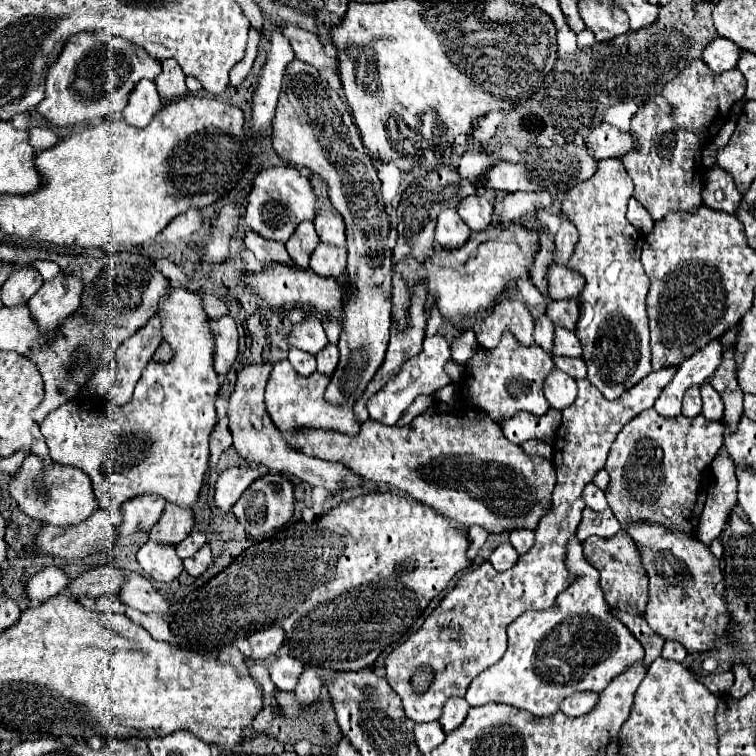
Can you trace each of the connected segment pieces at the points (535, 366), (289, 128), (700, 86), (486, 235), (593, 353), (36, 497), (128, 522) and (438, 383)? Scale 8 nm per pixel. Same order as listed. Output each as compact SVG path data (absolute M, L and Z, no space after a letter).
M509 331L499 345L491 351L479 349L465 365L461 379L461 393L469 395L469 405L479 407L491 419L511 417L517 411L549 411L549 403L543 395L543 381L553 369L553 359L539 345L523 345Z
M293 61L283 71L279 103L273 119L273 147L281 159L307 167L319 175L329 189L331 205L345 219L347 235L347 283L353 283L351 299L343 305L339 351L341 361L331 375L325 399L333 405L355 401L383 363L391 329L391 267L393 253L387 245L389 221L381 197L381 181L375 165L361 143L351 113L335 89L331 89L315 67Z
M701 59L691 61L689 67L685 67L663 87L663 97L673 105L673 117L677 127L697 133L703 141L715 137L723 127L721 121L707 121L707 119L727 119L727 113L731 111L733 103L743 99L743 95L745 95L745 79L739 69L731 69L717 75L709 71L709 67L701 63Z
M495 223L489 231L471 233L469 241L461 249L435 253L429 261L417 263L415 259L403 259L393 267L393 323L397 327L407 325L407 309L411 301L411 291L417 277L427 279L427 291L437 301L439 311L445 319L459 325L463 319L487 311L503 293L509 281L525 279L535 253L539 249L537 231L527 231L523 225Z
M603 159L599 161L597 173L585 181L575 185L561 205L563 213L575 223L579 229L579 241L569 259L569 267L579 271L587 285L581 291L581 317L577 323L577 337L583 345L583 361L587 363L589 375L587 379L605 395L605 399L617 399L627 387L637 385L651 373L651 357L649 357L649 327L647 327L647 311L645 297L649 293L649 277L641 267L641 249L643 235L627 221L627 201L633 193L633 181L627 175L623 163L619 159Z
M29 455L17 473L9 481L9 495L15 499L17 507L27 513L27 517L45 523L45 525L55 525L55 527L69 527L69 525L79 525L85 521L93 511L99 509L93 487L89 477L71 465L61 465L53 461L51 465L45 465L39 455Z
M139 495L123 505L123 525L121 535L131 535L137 531L149 531L161 517L165 509L165 499L161 495Z
M427 335L421 353L407 359L403 363L401 371L393 379L389 379L387 385L381 391L377 391L373 397L369 397L369 401L367 401L369 417L383 423L383 425L395 425L397 419L415 401L417 395L433 395L437 389L451 383L451 377L445 373L445 365L449 361L451 361L449 341L445 337L441 337L441 335Z

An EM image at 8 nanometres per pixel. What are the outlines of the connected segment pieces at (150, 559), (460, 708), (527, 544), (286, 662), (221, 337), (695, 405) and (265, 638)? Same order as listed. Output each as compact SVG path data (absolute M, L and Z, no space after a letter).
M151 539L139 549L137 561L143 571L159 583L171 583L183 571L183 561L177 557L175 547Z
M451 697L451 699L447 699L447 703L443 707L443 715L439 719L443 731L451 733L453 729L457 729L463 723L467 711L469 711L469 703L463 697Z
M529 529L511 531L511 545L515 547L515 551L519 551L519 555L525 555L533 547L533 535L535 533Z
M279 655L269 663L269 673L271 673L271 679L277 685L277 689L293 691L299 675L303 673L303 665L301 665L301 661L291 659L289 655Z
M225 315L223 319L211 321L211 331L215 335L215 371L217 371L217 375L225 375L237 357L237 343L239 343L237 323L231 315Z
M693 385L683 397L683 415L697 417L699 413L701 413L701 393L699 393L699 385Z
M267 627L263 631L257 631L249 637L249 643L253 647L251 659L265 659L269 655L275 655L285 641L281 627Z

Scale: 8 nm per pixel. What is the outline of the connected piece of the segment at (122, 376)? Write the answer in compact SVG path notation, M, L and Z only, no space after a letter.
M152 317L139 332L126 339L116 350L117 381L107 395L107 399L115 405L131 401L135 383L139 381L143 369L151 361L151 355L154 355L161 343L160 326L160 317Z

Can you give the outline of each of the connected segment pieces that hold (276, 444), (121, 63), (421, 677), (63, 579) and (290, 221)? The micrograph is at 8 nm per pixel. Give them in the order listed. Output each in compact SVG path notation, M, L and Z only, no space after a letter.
M261 363L261 365L249 365L245 367L239 375L237 375L237 383L235 383L235 391L231 393L229 399L229 429L233 435L233 447L237 449L237 453L249 461L249 463L257 463L257 465L265 465L269 471L277 471L277 473L289 473L295 475L297 479L309 483L309 485L317 485L317 487L325 487L331 493L339 493L337 499L345 501L345 499L353 499L355 495L363 493L363 479L359 475L353 475L351 469L347 469L343 463L329 463L317 457L309 457L301 451L295 451L295 447L291 447L283 435L277 431L277 427L273 425L265 403L263 403L263 393L265 393L265 385L267 379L271 375L273 365L271 363Z
M105 31L77 33L67 39L59 59L45 77L45 97L35 111L55 127L67 127L95 117L111 117L127 105L129 93L141 79L155 79L161 63L151 59L143 47Z
M421 667L421 671L415 671L415 675L413 675L413 685L415 685L415 691L419 691L419 693L427 691L427 687L431 685L433 675L435 675L435 673L431 671L431 667Z
M45 567L37 575L33 575L25 585L25 595L31 601L45 603L49 597L59 595L67 589L69 579L59 567Z
M293 165L271 167L257 175L253 183L253 191L249 195L247 213L245 213L245 223L251 231L255 231L265 239L287 243L295 227L301 221L307 221L313 217L315 217L315 193L309 177L303 177Z

